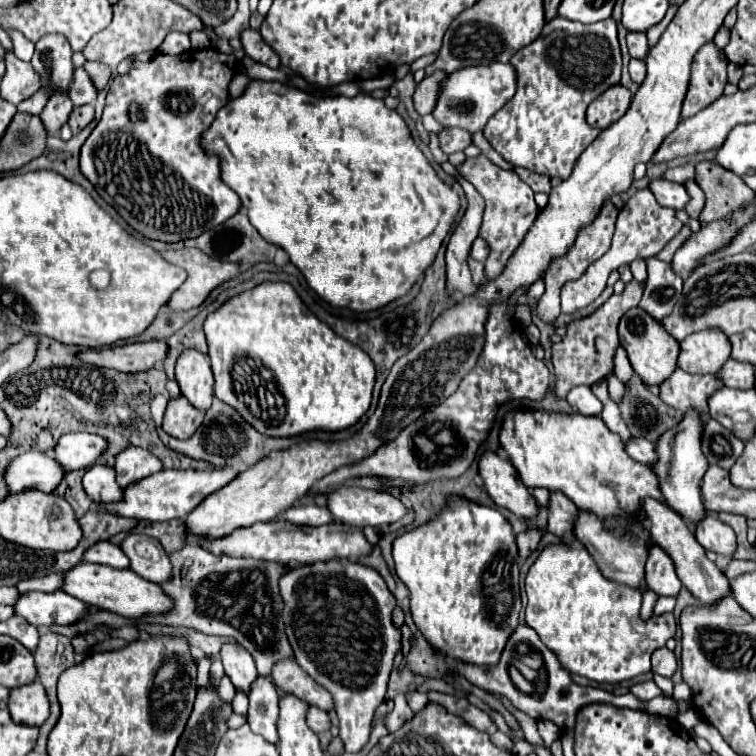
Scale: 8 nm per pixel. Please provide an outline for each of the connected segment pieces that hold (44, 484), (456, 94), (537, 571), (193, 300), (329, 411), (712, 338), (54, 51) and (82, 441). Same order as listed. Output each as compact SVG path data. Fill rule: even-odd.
M28 451L12 461L8 461L4 479L12 493L38 489L44 493L52 493L64 477L64 469L46 453Z
M510 63L472 65L458 73L448 73L442 81L442 93L434 105L434 119L444 127L460 127L470 133L482 131L488 119L516 93L516 71Z
M576 539L572 543L546 545L540 551L538 559L532 563L526 575L526 595L526 623L538 633L542 643L558 655L564 669L598 683L618 683L648 673L650 653L658 647L664 647L664 643L676 633L676 621L672 613L658 617L654 615L650 621L642 621L638 589L630 589L604 579L594 559Z
M168 249L160 255L188 273L186 281L178 287L178 291L174 291L174 295L166 303L166 309L170 311L188 311L198 307L214 287L230 277L240 275L240 267L212 259L200 249Z
M264 281L256 285L250 291L242 291L234 297L230 297L226 303L222 303L218 309L208 313L204 321L204 333L208 339L208 357L214 371L214 393L224 403L232 405L240 411L240 415L258 431L272 437L290 437L306 431L340 431L350 425L354 425L370 407L372 399L372 387L376 379L376 367L372 359L354 343L338 337L324 321L320 321L298 297L294 287L284 281ZM236 355L246 355L252 359L260 359L264 367L268 367L274 373L276 385L278 385L278 399L274 401L274 409L262 411L250 409L246 403L242 403L234 395L230 371L234 365Z
M704 329L680 343L678 367L688 373L716 373L730 359L730 337L722 329Z
M48 33L46 37L38 39L32 65L42 75L44 79L42 85L52 87L52 93L68 91L74 73L70 57L72 57L70 43L60 33Z
M66 433L60 437L58 445L54 447L54 459L66 469L84 469L98 461L102 451L106 449L106 439L94 433Z

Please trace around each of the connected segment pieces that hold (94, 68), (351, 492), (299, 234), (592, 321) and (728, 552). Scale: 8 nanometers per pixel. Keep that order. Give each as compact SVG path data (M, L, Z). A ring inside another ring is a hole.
M86 61L84 69L86 69L86 73L90 75L90 79L94 81L94 87L96 87L98 91L102 91L102 89L106 87L106 83L108 83L108 79L110 79L110 75L112 75L110 67L108 67L108 65L102 65L102 63Z
M338 487L328 495L326 507L338 523L356 529L388 527L406 513L400 499L362 487Z
M254 79L246 85L244 93L236 99L230 99L216 115L214 123L202 133L202 147L208 155L216 155L220 159L220 169L222 169L222 181L234 189L242 201L242 207L248 211L250 223L258 229L258 233L282 247L290 261L304 273L308 285L330 305L334 307L350 307L354 311L370 311L370 309L378 309L398 297L402 297L418 279L418 275L432 265L452 221L454 215L460 207L460 199L456 195L456 191L448 185L444 185L434 169L430 167L430 163L426 161L426 157L422 155L422 151L416 147L410 129L406 127L404 119L388 109L384 105L384 99L374 99L368 93L358 93L356 97L314 97L308 95L300 89L294 89L286 83L280 81L262 81L262 79Z
M630 281L622 295L612 295L598 311L594 311L584 319L572 321L568 325L568 331L562 337L562 341L552 347L552 363L554 363L558 397L566 397L568 391L576 385L590 387L612 371L614 349L618 347L618 321L628 309L638 307L640 297L642 297L642 285L638 281Z
M706 515L696 525L696 539L706 551L714 551L720 555L732 557L736 549L736 535L724 521L718 521L714 515Z

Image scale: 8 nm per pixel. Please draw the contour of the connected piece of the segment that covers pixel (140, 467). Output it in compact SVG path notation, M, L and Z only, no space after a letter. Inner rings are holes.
M130 447L114 457L114 469L116 469L118 485L128 487L134 481L158 473L162 469L162 463L150 451L142 447Z

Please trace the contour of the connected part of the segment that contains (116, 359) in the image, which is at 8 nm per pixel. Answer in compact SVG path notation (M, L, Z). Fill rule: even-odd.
M136 341L124 345L110 345L102 349L86 349L78 353L80 361L96 367L108 367L124 373L138 373L160 367L166 357L166 341Z

